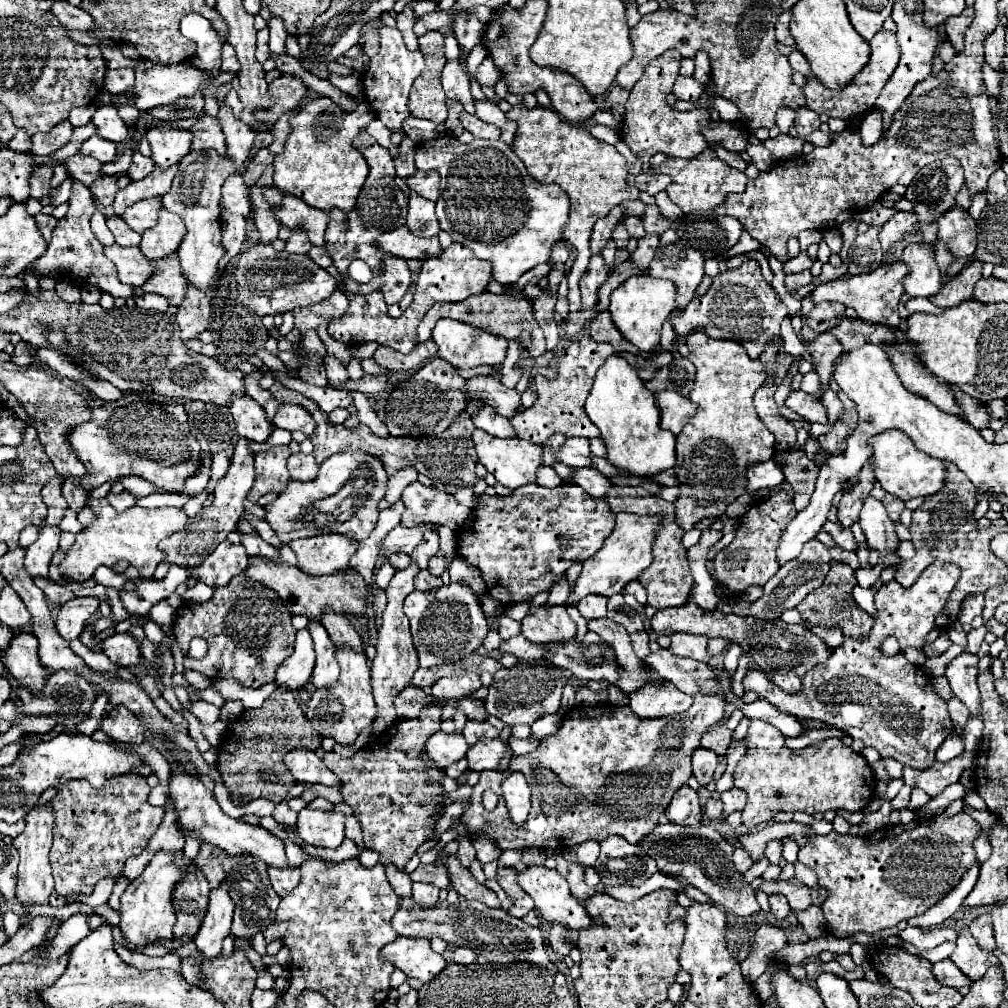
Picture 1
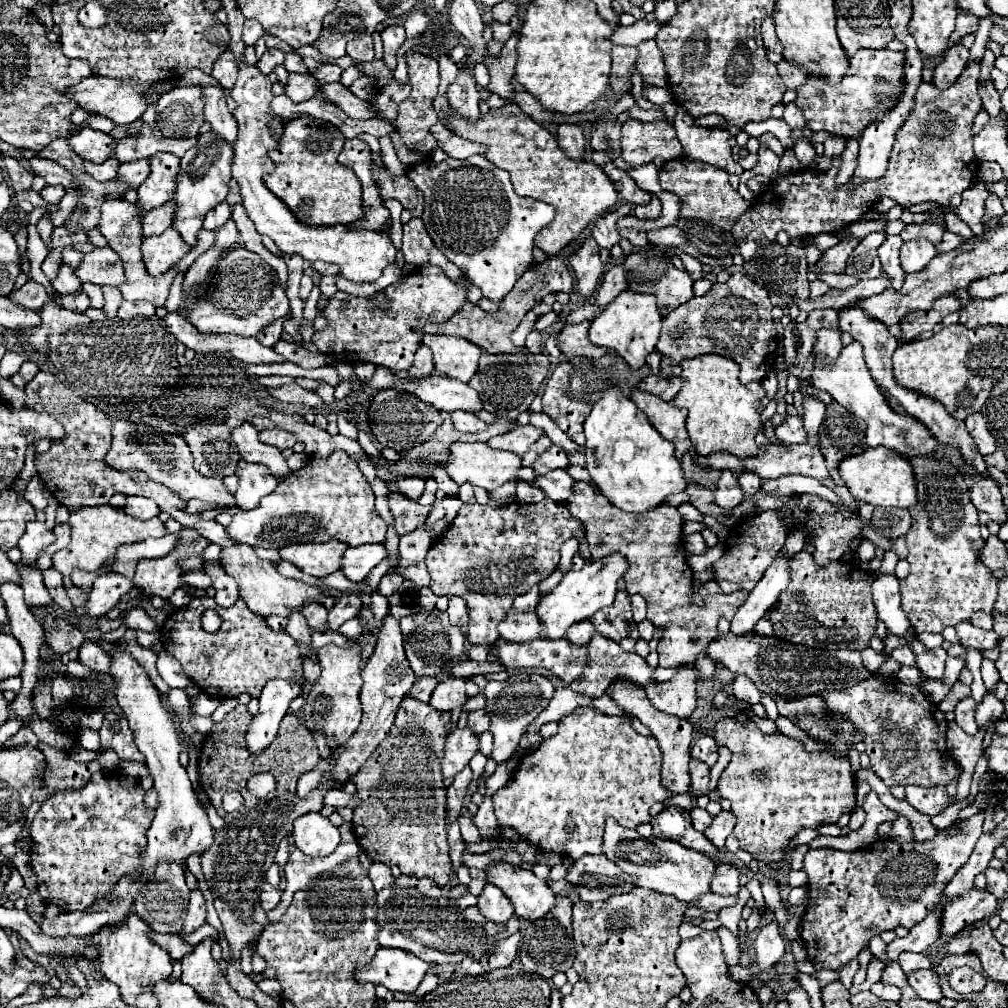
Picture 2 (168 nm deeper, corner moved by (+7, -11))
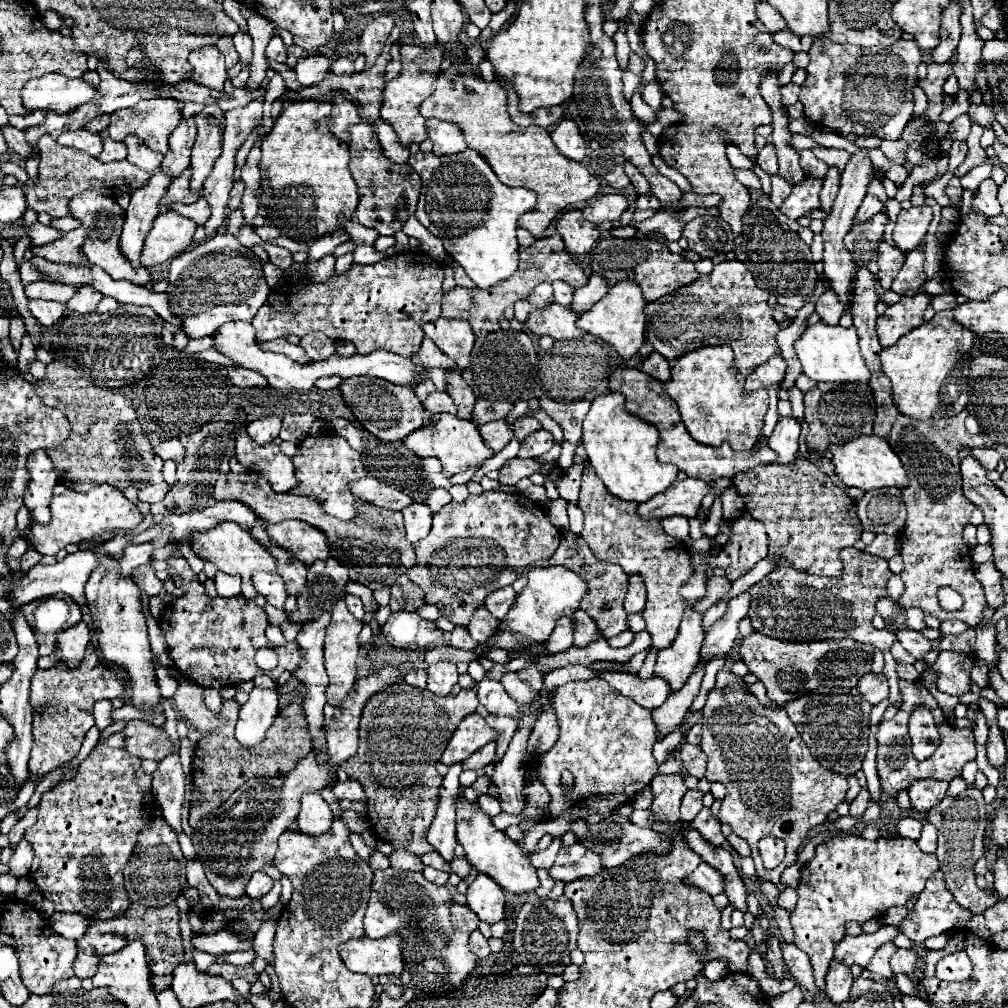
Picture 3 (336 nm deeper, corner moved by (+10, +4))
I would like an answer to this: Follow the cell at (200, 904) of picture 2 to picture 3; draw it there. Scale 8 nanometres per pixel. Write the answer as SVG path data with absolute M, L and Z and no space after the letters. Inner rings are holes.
M133 902L129 910L123 916L117 916L115 920L97 920L93 922L85 934L77 940L79 954L75 958L75 976L77 978L93 978L97 972L97 964L103 960L103 956L119 952L129 942L139 940L145 946L147 962L151 970L151 986L155 992L163 992L171 988L171 976L175 966L183 962L183 944L179 934L179 916L175 906L143 906L141 902Z

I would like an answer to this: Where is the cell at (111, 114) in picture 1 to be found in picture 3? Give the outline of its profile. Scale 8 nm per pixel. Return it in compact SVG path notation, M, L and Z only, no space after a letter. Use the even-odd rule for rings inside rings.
M73 130L73 132L63 132L57 142L61 146L69 146L69 148L77 148L83 150L91 156L99 156L101 154L101 136L99 134L91 134L87 130Z

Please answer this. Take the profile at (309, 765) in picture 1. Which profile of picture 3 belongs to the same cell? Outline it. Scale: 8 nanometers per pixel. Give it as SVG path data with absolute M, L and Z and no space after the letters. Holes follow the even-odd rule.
M347 780L347 782L337 782L333 788L335 796L339 800L351 800L351 802L365 802L365 792L357 780Z

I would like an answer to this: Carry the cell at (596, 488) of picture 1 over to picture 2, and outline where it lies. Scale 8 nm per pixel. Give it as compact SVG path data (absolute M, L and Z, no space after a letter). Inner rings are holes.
M554 469L542 477L536 477L532 483L544 489L548 499L568 501L568 497L574 493L574 479L564 469Z

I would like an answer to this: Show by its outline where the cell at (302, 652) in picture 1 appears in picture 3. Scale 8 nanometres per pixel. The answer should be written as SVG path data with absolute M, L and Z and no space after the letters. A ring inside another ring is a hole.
M253 688L249 700L241 706L235 738L243 746L255 746L279 714L279 694L267 688Z

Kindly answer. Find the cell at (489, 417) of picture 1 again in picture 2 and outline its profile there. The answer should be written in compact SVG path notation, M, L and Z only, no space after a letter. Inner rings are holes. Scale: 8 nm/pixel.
M454 411L452 421L454 421L454 427L462 433L478 433L488 427L482 419L478 419L476 415L470 415L466 411Z

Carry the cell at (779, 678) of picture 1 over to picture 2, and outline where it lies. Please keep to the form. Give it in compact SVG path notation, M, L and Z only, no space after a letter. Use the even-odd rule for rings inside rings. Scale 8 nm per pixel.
M808 695L800 699L776 699L780 715L788 717L794 725L798 725L810 737L818 737L826 743L832 743L838 751L848 753L854 745L854 725L840 715L830 715L826 707L822 707L822 699L818 695Z

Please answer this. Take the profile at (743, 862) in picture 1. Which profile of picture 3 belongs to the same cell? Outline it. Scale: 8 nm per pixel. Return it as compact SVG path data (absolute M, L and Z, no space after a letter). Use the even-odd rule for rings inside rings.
M703 862L683 882L707 892L709 896L717 896L723 892L723 876L719 876L719 872L715 872L715 868L711 868L709 864L703 864Z

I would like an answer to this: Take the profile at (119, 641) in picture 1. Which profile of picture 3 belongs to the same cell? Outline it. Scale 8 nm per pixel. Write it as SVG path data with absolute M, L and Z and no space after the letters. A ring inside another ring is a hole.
M79 622L79 624L67 628L55 640L57 660L63 664L65 664L65 660L69 660L69 662L83 660L89 640L91 640L91 632L89 632L89 626L85 622Z

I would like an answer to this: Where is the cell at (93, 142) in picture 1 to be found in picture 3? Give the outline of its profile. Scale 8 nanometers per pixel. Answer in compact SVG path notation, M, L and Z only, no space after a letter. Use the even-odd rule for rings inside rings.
M111 138L103 140L103 152L99 154L99 160L117 162L117 160L125 160L125 156L127 156L127 148L123 142L115 142Z

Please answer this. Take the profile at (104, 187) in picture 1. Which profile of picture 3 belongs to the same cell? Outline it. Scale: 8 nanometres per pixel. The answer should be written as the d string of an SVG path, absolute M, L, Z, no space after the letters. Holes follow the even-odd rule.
M41 136L39 144L39 154L41 154L41 164L39 164L39 180L33 184L33 188L27 190L27 204L35 212L46 212L52 218L62 218L69 216L68 200L73 196L83 192L83 190L95 190L103 192L103 196L109 198L119 198L123 194L131 194L137 186L143 188L147 180L151 178L149 172L143 172L141 168L135 168L127 160L123 162L111 162L111 164L101 164L101 162L85 152L73 152L73 148L63 148L57 144L51 136ZM55 192L55 194L53 194ZM51 202L53 210L45 210Z

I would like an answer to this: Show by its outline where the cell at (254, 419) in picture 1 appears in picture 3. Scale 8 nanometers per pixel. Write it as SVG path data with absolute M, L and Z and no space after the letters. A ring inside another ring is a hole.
M243 426L237 428L235 458L245 466L245 470L259 472L271 484L275 494L285 494L299 484L291 458L285 456L273 442L265 446L255 444Z

